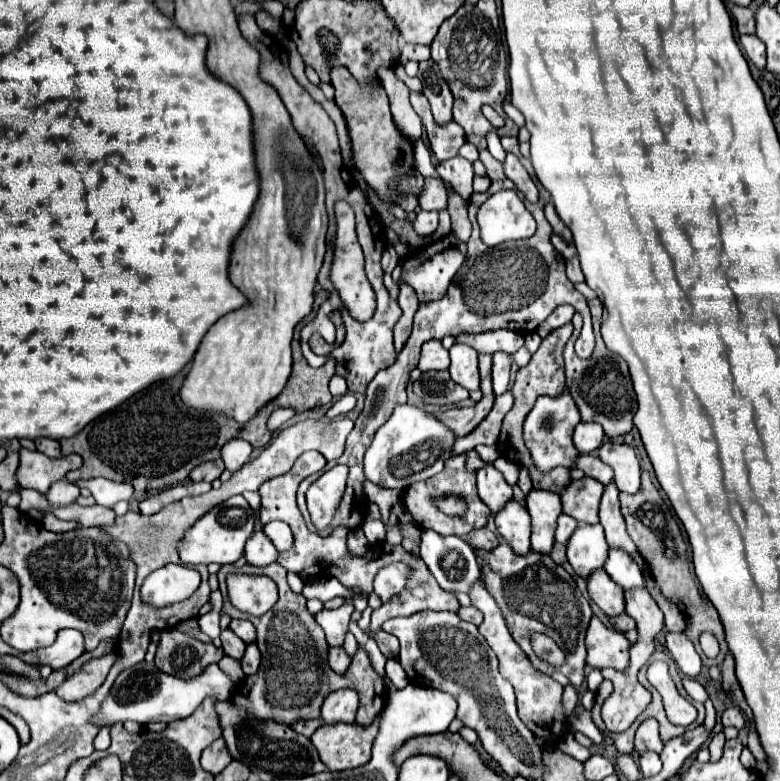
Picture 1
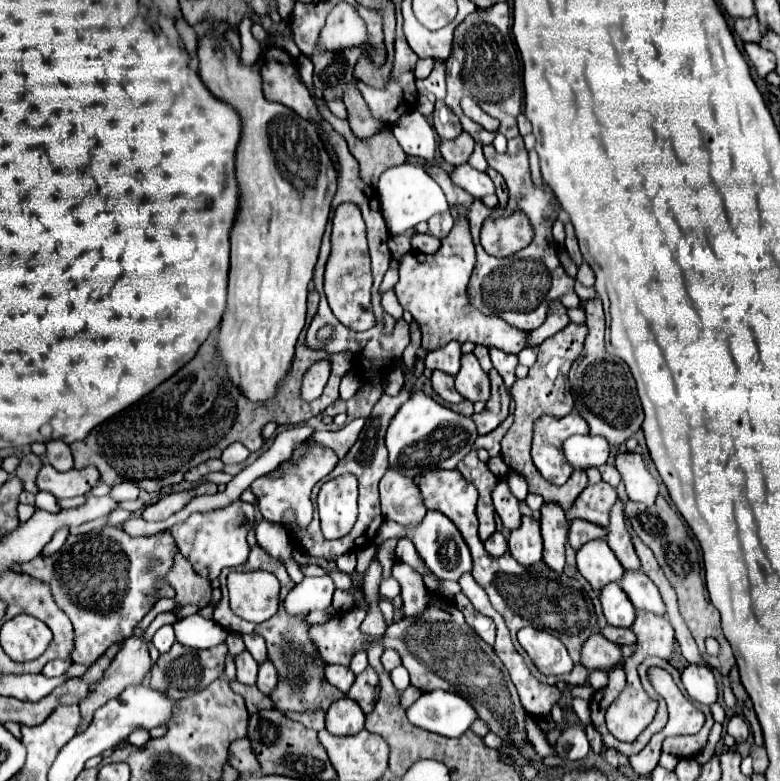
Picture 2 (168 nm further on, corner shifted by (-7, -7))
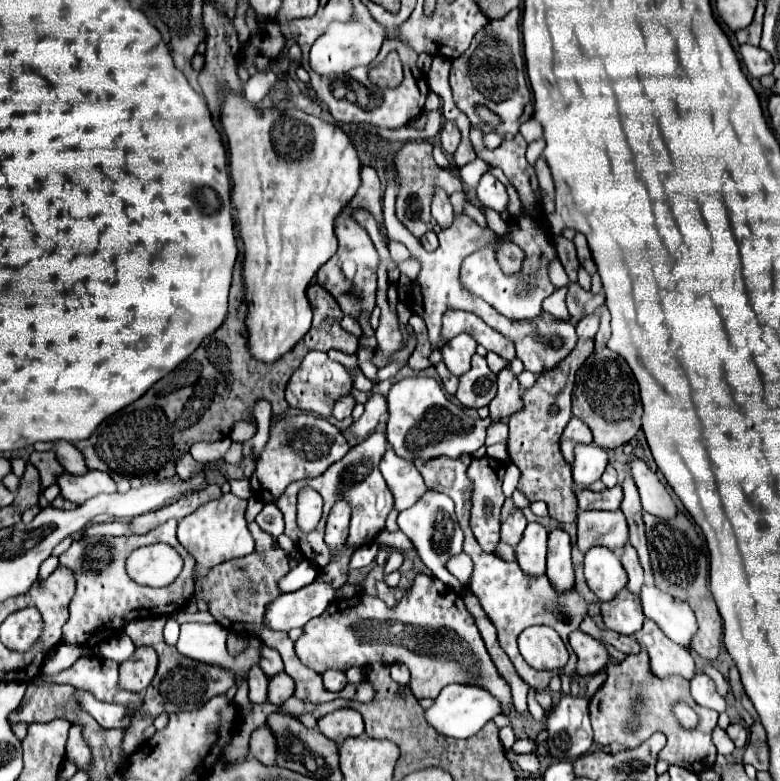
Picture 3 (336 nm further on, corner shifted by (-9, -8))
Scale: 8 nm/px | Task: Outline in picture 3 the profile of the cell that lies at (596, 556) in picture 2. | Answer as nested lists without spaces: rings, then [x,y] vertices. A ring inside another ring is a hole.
[[[594,547],[584,555],[584,575],[588,587],[600,601],[610,601],[626,587],[626,571],[610,549]]]

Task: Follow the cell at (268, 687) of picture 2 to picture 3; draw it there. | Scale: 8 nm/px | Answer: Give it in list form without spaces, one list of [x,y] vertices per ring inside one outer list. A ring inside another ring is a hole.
[[[284,671],[270,677],[270,685],[268,685],[268,701],[270,703],[280,705],[292,695],[294,695],[294,681]]]

